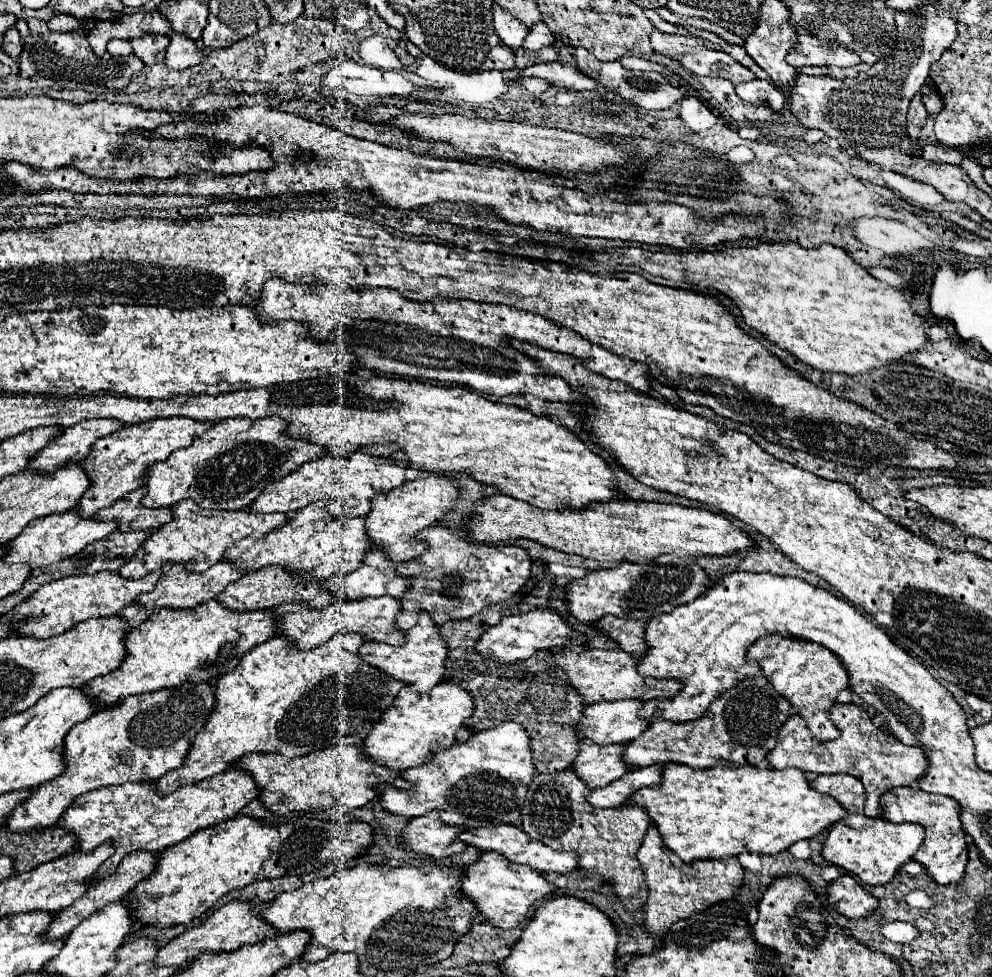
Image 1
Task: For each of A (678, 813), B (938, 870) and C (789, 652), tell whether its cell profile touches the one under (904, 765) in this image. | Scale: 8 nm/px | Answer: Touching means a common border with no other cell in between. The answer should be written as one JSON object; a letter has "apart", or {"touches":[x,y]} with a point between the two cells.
{"A":{"touches":[790,767]},"B":{"touches":[887,791]},"C":{"touches":[828,718]}}

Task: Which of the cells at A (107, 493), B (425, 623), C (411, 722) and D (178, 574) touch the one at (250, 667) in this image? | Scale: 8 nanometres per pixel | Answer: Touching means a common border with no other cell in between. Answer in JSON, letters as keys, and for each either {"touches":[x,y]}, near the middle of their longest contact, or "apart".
{"A":"apart","B":{"touches":[378,667]},"C":{"touches":[383,714]},"D":"apart"}

